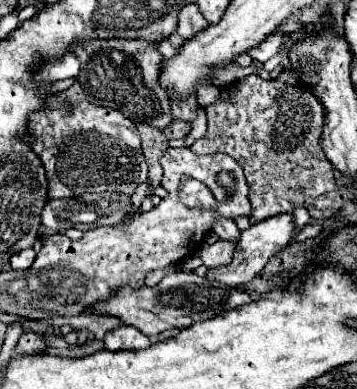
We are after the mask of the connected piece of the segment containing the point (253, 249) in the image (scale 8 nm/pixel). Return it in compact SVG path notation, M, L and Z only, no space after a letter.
M291 214L271 216L269 220L261 220L261 222L251 224L251 228L241 232L237 248L233 252L233 260L225 268L211 268L211 270L207 270L205 278L207 280L217 280L217 282L221 282L225 286L231 286L231 288L247 284L249 280L253 280L263 270L263 266L269 262L269 258L273 254L281 252L287 246L287 242L295 236L295 232L297 232L297 228L293 226L293 216Z

